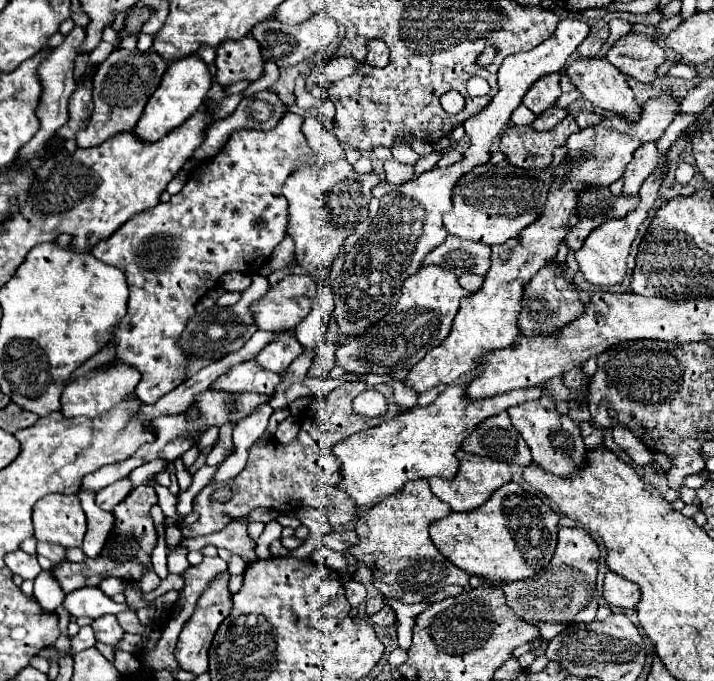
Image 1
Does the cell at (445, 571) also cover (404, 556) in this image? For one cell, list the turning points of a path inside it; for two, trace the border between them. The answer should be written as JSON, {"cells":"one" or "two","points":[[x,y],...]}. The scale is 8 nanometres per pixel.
{"cells":"one","points":[[423,566]]}

